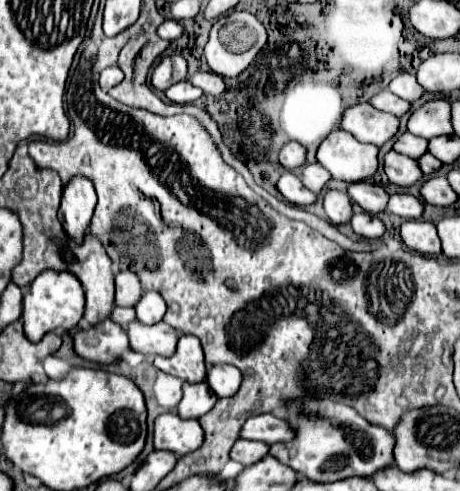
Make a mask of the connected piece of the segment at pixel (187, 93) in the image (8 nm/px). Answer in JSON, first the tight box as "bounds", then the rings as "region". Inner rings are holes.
{"bounds":[165,81,203,103],"region":[[[181,81],[181,83],[175,83],[173,87],[169,87],[165,91],[165,95],[173,103],[193,103],[203,95],[203,91],[197,89],[195,85],[191,85],[189,81]]]}

